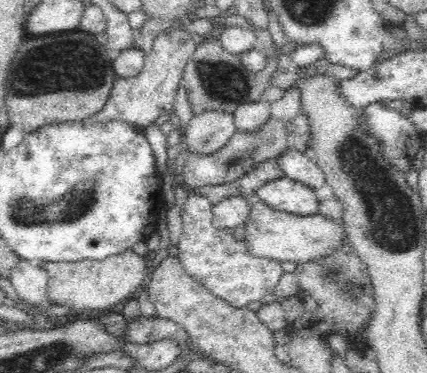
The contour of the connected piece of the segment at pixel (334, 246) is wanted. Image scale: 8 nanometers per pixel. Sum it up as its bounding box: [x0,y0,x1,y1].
[243,196,347,262]

